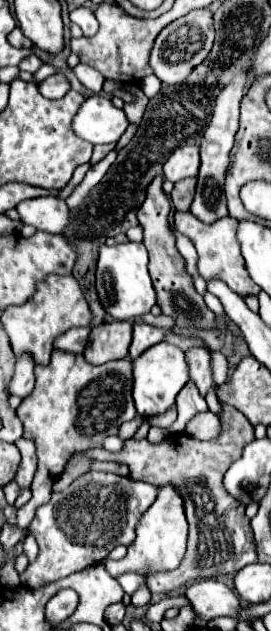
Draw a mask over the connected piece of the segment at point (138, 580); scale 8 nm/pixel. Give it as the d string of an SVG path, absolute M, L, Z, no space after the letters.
M125 573L125 575L117 577L117 579L119 579L123 591L129 593L129 595L133 595L145 583L145 577L143 575L133 575L133 573Z

